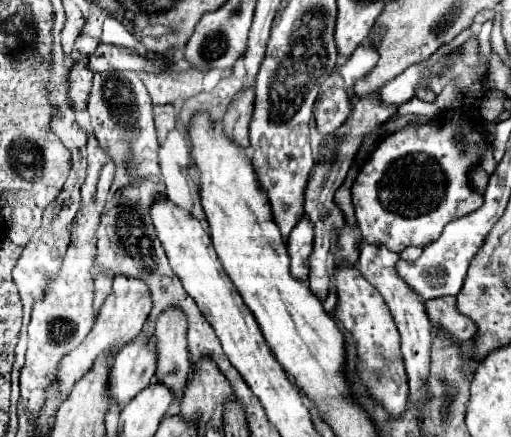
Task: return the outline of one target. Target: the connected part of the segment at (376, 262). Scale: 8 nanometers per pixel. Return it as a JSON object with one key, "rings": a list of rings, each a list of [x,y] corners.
{"rings":[[[363,244],[361,246],[361,258],[359,258],[359,272],[365,280],[369,280],[379,294],[385,298],[391,316],[397,324],[397,330],[401,334],[401,352],[405,360],[405,370],[409,376],[409,388],[411,388],[411,402],[417,406],[423,406],[427,400],[427,388],[425,378],[429,374],[429,348],[431,348],[431,322],[425,312],[425,304],[409,290],[409,286],[403,282],[403,278],[397,274],[397,262],[399,254],[389,252],[385,246],[377,244]]]}

